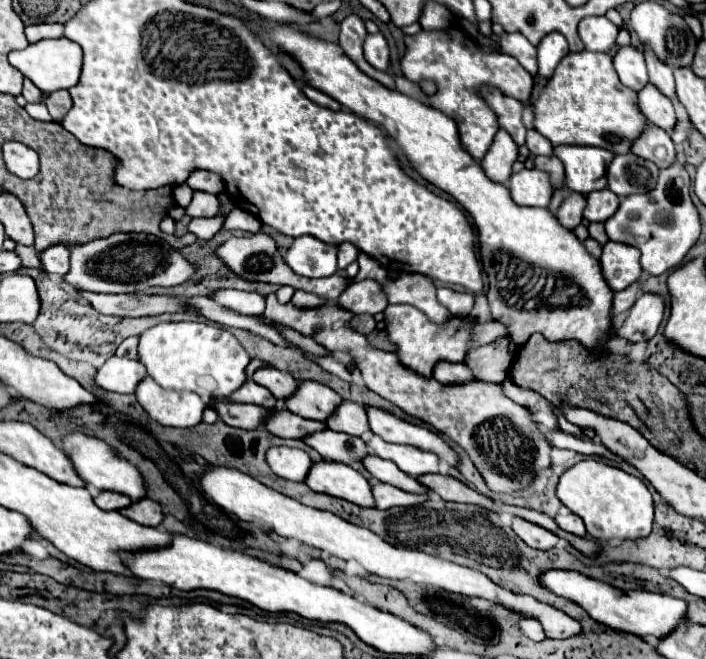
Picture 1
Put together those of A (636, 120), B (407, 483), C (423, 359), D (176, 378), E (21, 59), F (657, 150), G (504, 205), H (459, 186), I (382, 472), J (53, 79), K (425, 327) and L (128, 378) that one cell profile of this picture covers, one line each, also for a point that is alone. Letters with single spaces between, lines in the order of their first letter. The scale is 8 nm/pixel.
A
B I
C K
D
E J
F
G H
L

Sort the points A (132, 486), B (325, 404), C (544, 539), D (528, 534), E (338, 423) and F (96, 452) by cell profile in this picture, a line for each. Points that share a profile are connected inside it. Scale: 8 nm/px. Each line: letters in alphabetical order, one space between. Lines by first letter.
A F
B
C D
E

